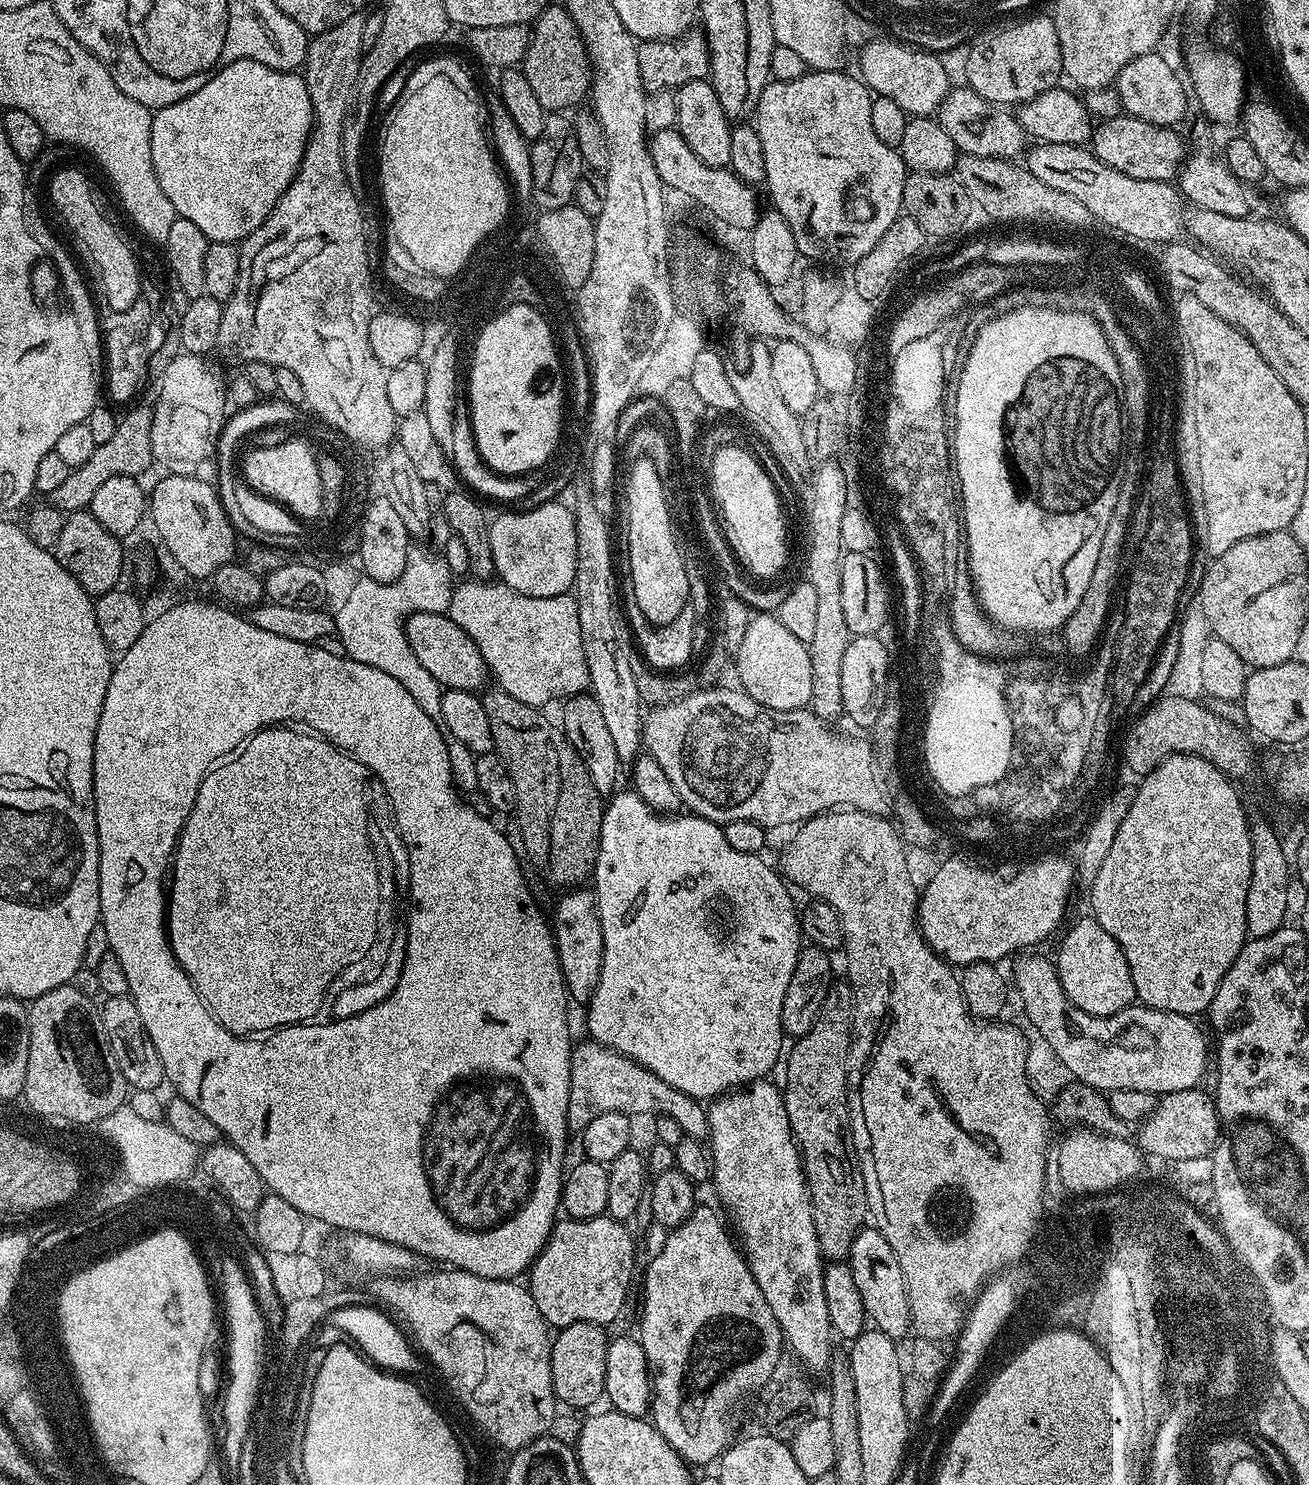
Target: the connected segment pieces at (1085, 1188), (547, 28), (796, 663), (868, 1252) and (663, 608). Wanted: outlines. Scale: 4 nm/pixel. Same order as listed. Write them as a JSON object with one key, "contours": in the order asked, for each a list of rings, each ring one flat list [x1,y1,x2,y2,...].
{"contours":[[[1076,1128,1069,1132,1072,1133,1061,1142,1058,1150,1058,1158,1056,1160,1055,1157,1054,1160,1055,1165,1056,1162,1058,1164,1056,1174,1061,1178,1065,1191,1068,1191,1069,1193,1106,1194,1106,1186,1116,1184,1118,1180,1130,1176,1136,1168,1139,1168,1140,1165,1144,1163,1143,1151,1133,1141,1130,1143,1130,1140,1127,1137,1122,1139,1114,1138,1113,1136,1102,1135,1101,1132,1096,1132,1092,1129,1081,1128]],[[559,2,549,3,548,7,536,17,530,28,532,37,530,46,526,50,526,58,522,65,522,71,526,82,530,82,530,90,538,97,538,102,544,108,545,113,560,114,564,108,575,109,580,99,589,95,592,86,592,63,588,60,588,51,584,45,584,39,580,31,574,26,570,14]],[[756,614,751,617,742,644,734,659,739,687,754,702,770,710,798,710,812,703,810,690,810,654,808,646,798,642,775,614]],[[865,1226,854,1238,846,1262,854,1274,854,1282,862,1294,862,1306,866,1306,866,1314,875,1331,886,1334,894,1341,903,1341,903,1336,912,1332,910,1298,898,1258,894,1258,890,1250,890,1242,886,1242,879,1228]],[[637,459,632,465,633,468,628,472,628,485,624,488,624,504,628,507,628,576,632,579,632,597,631,599,638,606,638,610,642,610,642,614,648,620,649,624,669,624,674,622,674,618,678,618,678,614,682,614,684,608,689,607,689,592,686,578,686,570,684,569,684,562,686,559,685,553,680,553,680,548,676,545,676,532,672,529,672,522,674,522,674,515,671,509,668,508,667,502,664,500,662,479,659,478,659,473,655,470,654,463,648,459]]]}

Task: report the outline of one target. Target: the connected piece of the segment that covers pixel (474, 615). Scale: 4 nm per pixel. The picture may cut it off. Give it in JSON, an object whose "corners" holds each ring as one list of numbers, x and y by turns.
{"corners":[[468,578,453,587,446,615,458,622,458,626,462,626,466,634,470,634,494,680,496,676,495,683,500,691,518,698,518,702,526,702,530,706,540,708,551,700,559,701,561,698,579,696,590,685,590,670,586,666,582,634,578,630,578,606,575,595,530,598,506,587,503,582,485,582]]}

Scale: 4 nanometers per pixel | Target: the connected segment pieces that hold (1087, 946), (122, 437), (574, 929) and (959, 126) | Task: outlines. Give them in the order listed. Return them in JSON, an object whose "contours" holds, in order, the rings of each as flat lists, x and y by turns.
{"contours":[[[1087,919,1078,921,1068,933,1063,933,1064,941,1054,955,1056,973,1062,982,1062,990,1066,990,1066,998,1070,998,1074,1006,1086,1010,1086,1014,1112,1016,1136,1000,1130,966,1126,954,1122,954,1122,946,1102,930,1096,919]],[[147,407,146,409,136,408,133,412,126,413,125,416,121,415,116,425,114,438,109,438,105,444,97,444,90,462,82,462,82,466,69,471,66,482,62,482,62,486,58,486,58,490,50,493,51,503,65,514,83,512,91,509,94,493,105,482,110,482,110,478,139,477,140,472,146,471,151,465,153,466,151,424,152,413]],[[580,886,568,890,556,904,552,916,550,912,550,927,552,937,556,939,556,953,560,969,564,975,565,989,577,1005,587,1005,598,986,598,974,602,966,602,926,596,909,595,891]],[[967,86,953,87,940,104,938,119,942,130,950,134,957,149,966,156,989,156,999,160,1016,160,1025,151,1026,133,1019,119,1012,116,1007,107,982,98,974,89]]]}

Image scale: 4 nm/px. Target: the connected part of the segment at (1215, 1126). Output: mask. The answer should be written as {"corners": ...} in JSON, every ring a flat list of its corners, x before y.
{"corners":[[1197,1086,1190,1090,1165,1092,1156,1101,1156,1109,1147,1120,1139,1125,1138,1144,1149,1157,1164,1162,1177,1160,1200,1160,1209,1155,1222,1135,1220,1116,1216,1112,1216,1102,1211,1095]]}

